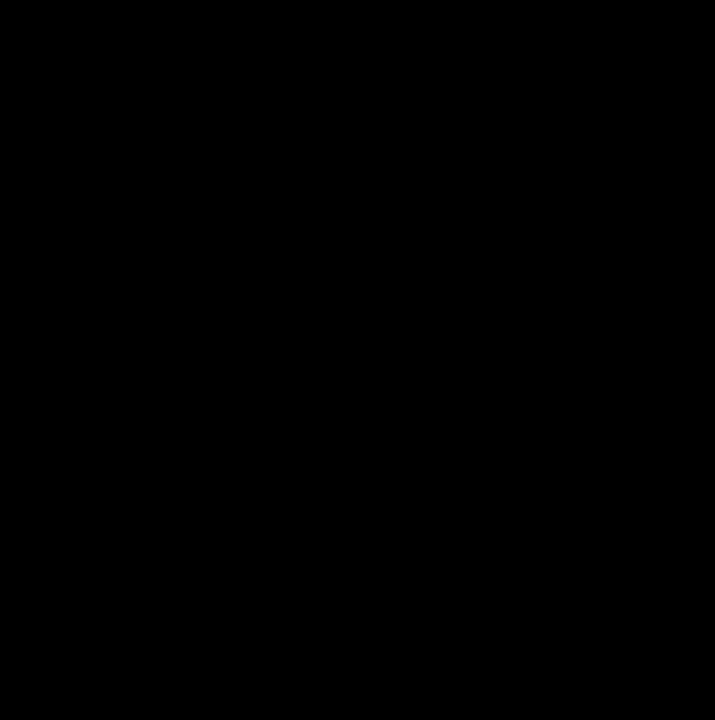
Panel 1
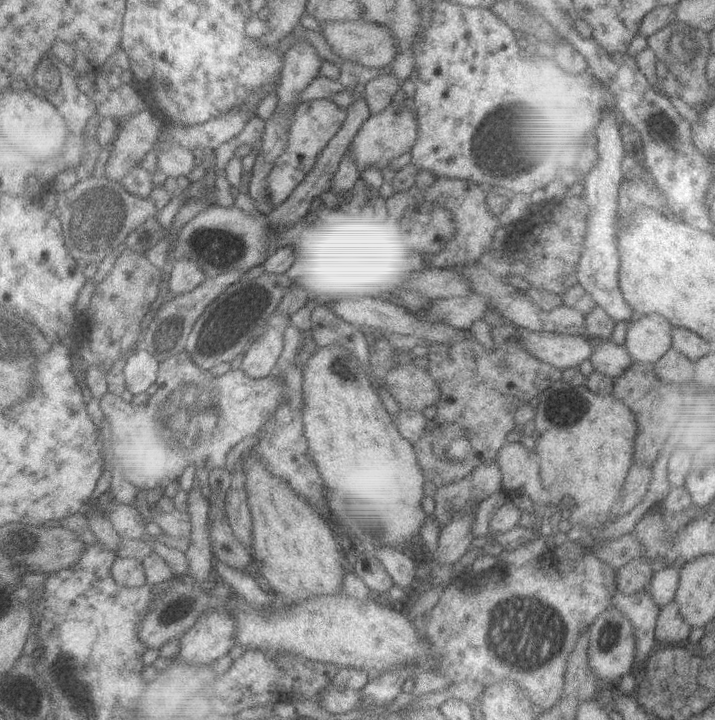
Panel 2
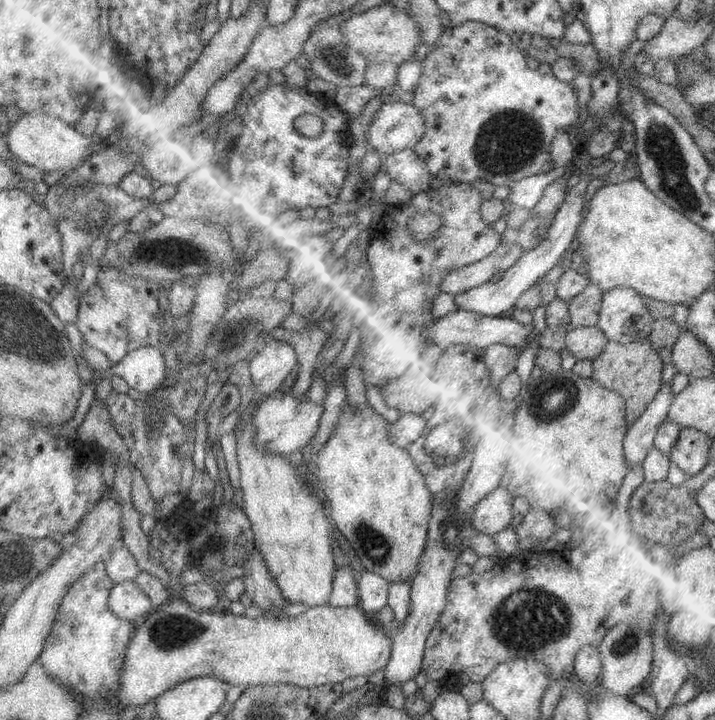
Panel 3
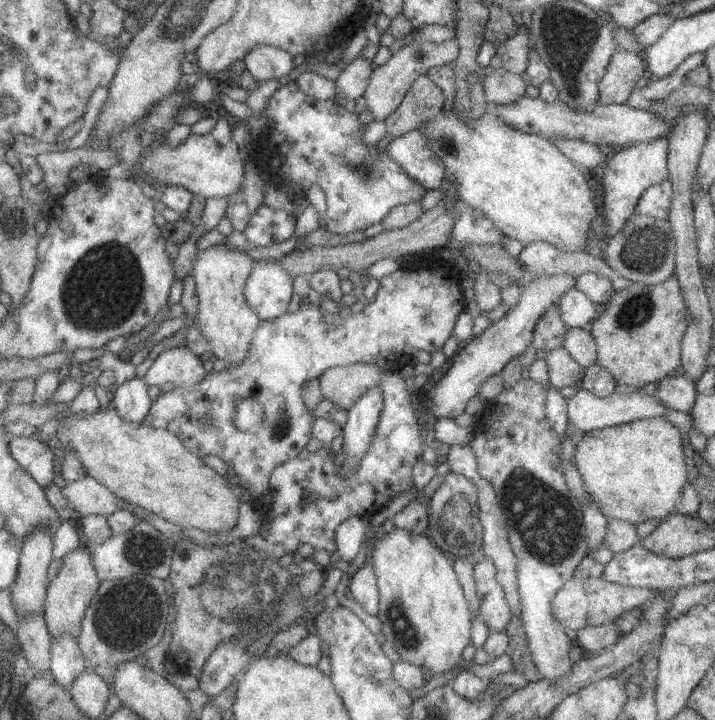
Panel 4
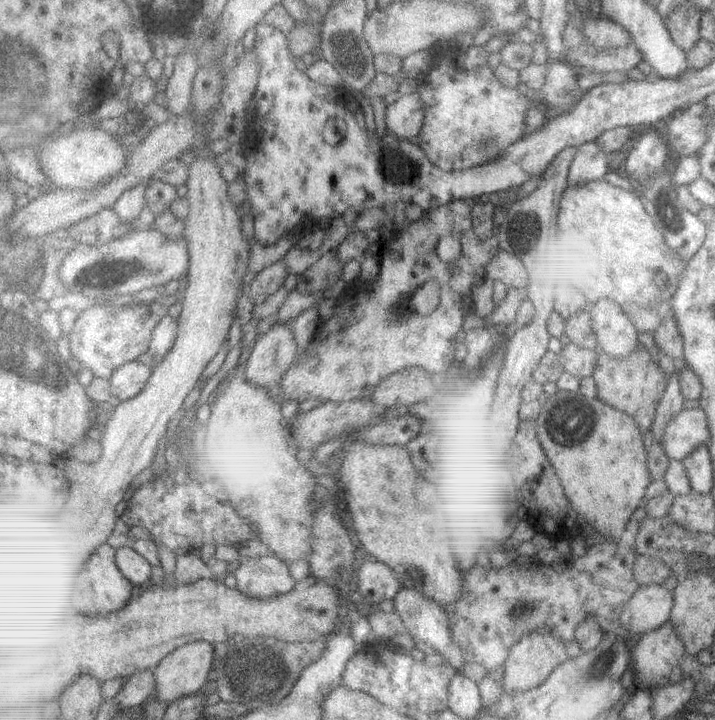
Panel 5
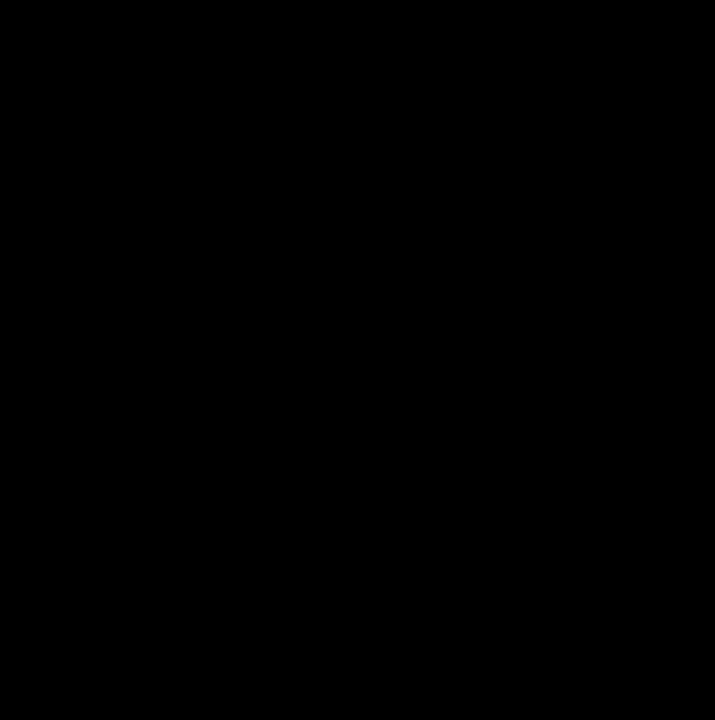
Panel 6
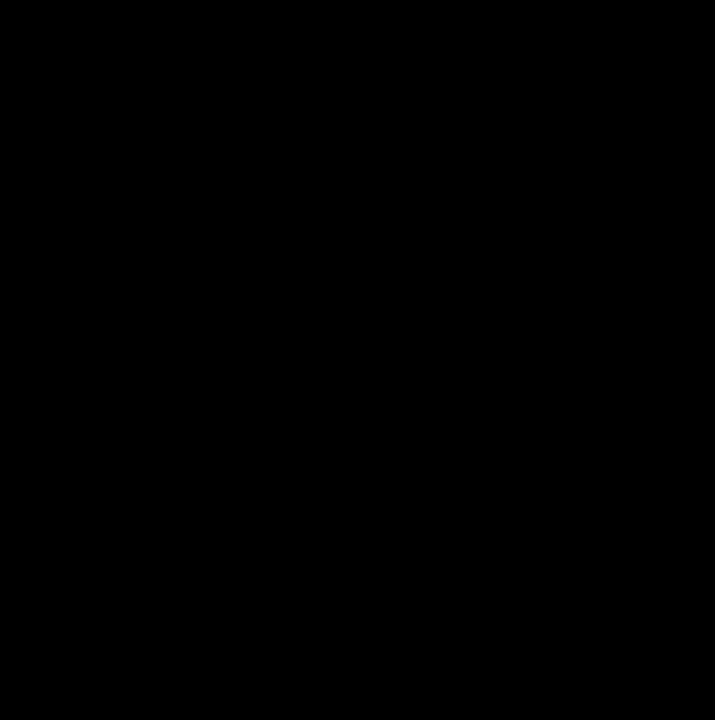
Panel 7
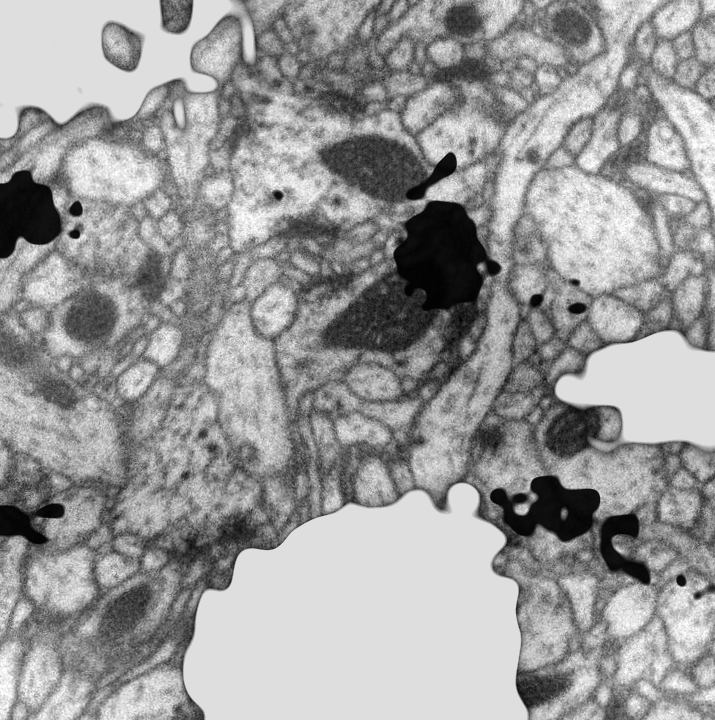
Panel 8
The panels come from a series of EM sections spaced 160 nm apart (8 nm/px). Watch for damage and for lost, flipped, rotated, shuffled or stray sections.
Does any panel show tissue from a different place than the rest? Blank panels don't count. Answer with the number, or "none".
none

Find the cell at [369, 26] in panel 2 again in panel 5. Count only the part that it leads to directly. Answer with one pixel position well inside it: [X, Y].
[409, 25]

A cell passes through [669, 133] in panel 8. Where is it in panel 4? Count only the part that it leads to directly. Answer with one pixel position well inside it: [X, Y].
[627, 172]

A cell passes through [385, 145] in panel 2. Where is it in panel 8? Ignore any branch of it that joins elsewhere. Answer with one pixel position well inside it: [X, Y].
[420, 108]

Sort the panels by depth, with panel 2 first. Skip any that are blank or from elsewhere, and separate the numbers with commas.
2, 3, 5, 8, 4

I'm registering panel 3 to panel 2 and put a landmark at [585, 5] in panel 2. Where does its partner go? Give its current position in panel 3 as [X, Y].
[589, 8]

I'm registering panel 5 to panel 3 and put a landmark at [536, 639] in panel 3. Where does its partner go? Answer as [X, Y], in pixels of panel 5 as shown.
[540, 638]

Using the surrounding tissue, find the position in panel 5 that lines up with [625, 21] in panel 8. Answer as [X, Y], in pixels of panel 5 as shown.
[639, 13]

